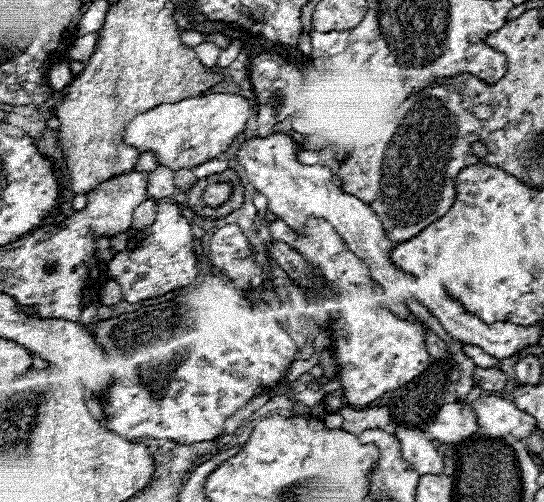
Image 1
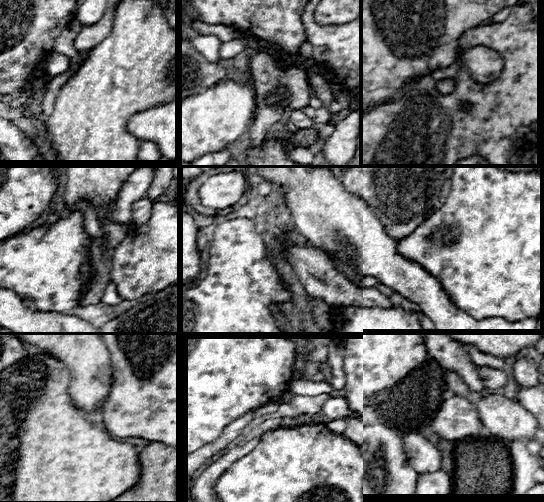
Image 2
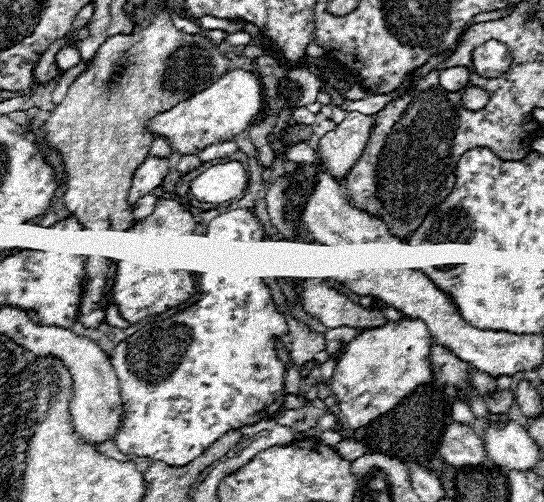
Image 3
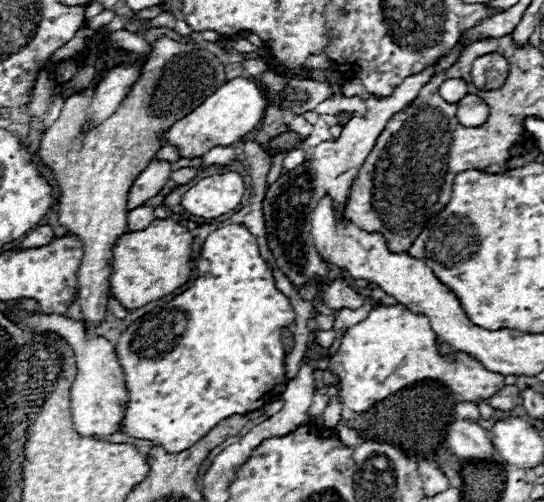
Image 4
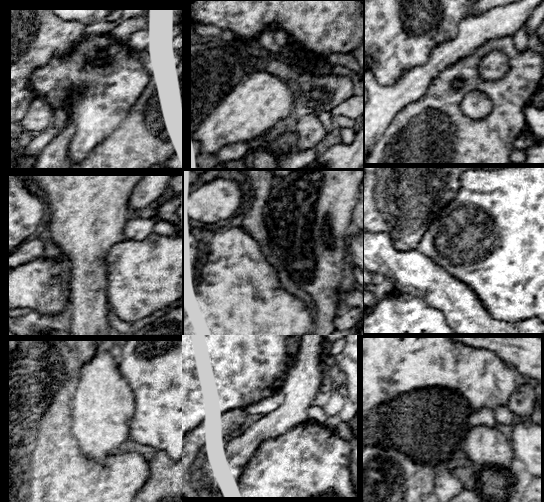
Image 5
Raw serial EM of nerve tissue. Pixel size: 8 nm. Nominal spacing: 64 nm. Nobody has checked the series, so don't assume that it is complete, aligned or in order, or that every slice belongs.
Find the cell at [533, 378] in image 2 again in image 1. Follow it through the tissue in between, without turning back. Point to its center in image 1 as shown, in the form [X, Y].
[528, 371]

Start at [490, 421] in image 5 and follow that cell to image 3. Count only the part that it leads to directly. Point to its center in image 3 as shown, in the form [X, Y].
[462, 413]

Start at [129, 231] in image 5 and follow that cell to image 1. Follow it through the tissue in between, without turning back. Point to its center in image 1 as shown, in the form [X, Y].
[145, 215]

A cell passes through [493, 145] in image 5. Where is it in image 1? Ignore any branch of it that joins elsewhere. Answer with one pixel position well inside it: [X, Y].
[405, 163]

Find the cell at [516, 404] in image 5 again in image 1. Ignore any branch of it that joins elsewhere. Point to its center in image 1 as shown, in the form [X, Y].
[493, 381]

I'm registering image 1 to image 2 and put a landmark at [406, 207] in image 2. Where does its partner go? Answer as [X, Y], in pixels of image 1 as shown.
[407, 214]

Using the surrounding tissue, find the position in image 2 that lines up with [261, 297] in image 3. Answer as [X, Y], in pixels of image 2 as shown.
[265, 274]

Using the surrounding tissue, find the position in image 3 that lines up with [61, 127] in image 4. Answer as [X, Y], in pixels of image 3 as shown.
[62, 116]

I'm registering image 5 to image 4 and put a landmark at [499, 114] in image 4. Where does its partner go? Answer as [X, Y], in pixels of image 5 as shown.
[505, 109]

